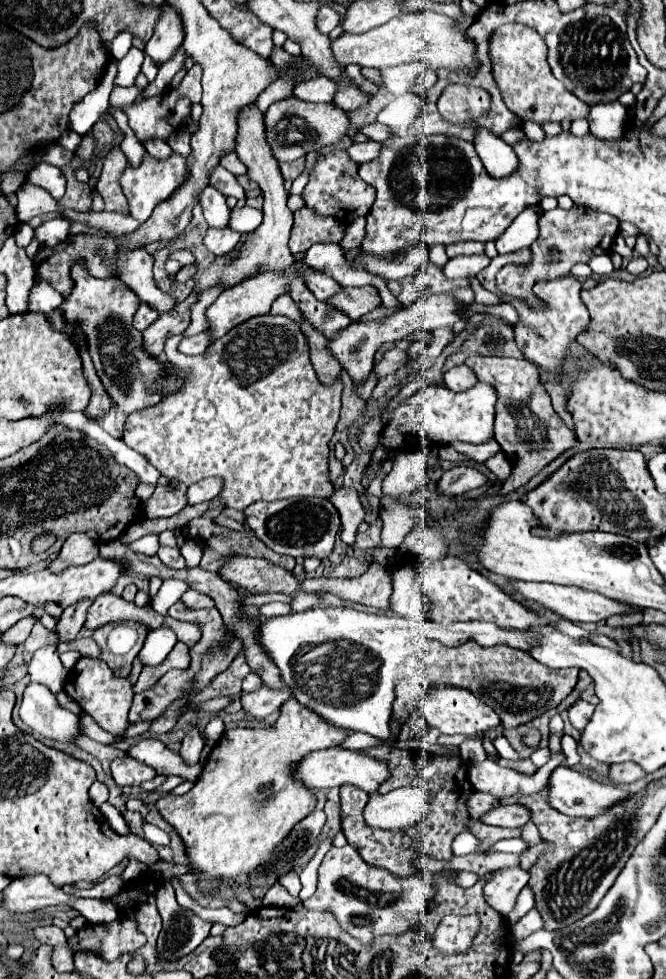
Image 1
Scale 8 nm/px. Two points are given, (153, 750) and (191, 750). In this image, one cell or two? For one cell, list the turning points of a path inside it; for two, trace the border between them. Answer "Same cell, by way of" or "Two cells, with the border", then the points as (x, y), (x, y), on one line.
Two cells, with the border (180, 752), (180, 755), (184, 758), (184, 761), (186, 761), (186, 763), (196, 764), (198, 762)

